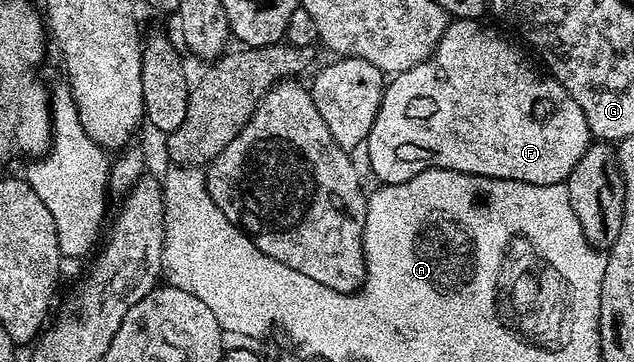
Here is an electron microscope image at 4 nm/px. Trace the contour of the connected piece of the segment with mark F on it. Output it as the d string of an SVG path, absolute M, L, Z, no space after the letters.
M451 19L446 25L440 42L434 47L434 53L424 62L412 66L412 70L404 70L393 77L394 80L385 85L380 102L380 110L376 114L376 122L372 122L372 130L364 145L366 160L370 168L379 176L382 184L399 184L416 174L423 168L447 168L473 176L496 177L498 180L519 180L525 184L560 184L570 176L570 171L580 162L580 158L592 143L590 127L584 118L584 110L576 106L576 98L560 86L560 82L549 74L537 72L500 33L478 20Z

